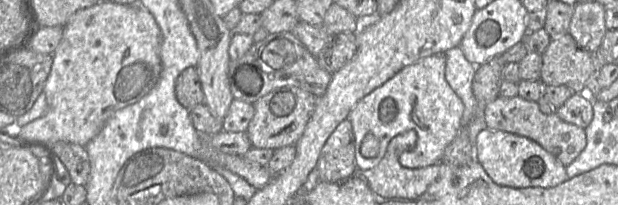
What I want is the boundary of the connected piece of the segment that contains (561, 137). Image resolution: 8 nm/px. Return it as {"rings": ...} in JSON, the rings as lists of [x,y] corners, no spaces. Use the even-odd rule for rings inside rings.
{"rings":[[[497,96],[485,107],[485,121],[487,129],[505,131],[535,141],[566,167],[578,157],[587,143],[585,129],[561,120],[556,112],[544,114],[537,102],[519,96]]]}

